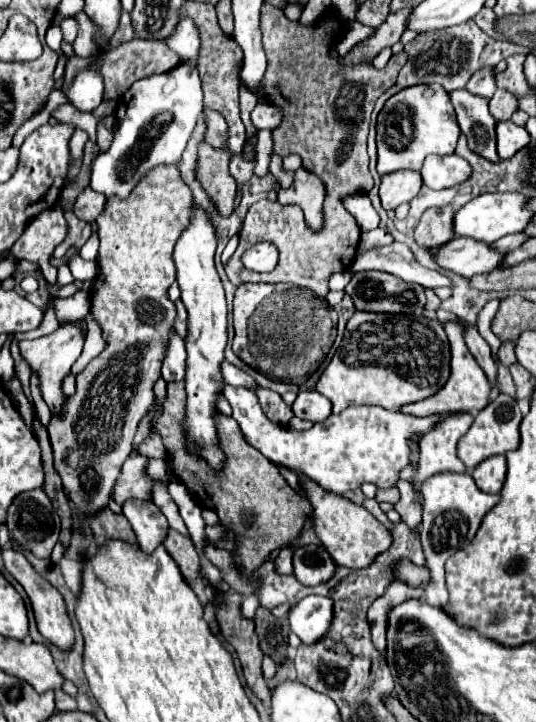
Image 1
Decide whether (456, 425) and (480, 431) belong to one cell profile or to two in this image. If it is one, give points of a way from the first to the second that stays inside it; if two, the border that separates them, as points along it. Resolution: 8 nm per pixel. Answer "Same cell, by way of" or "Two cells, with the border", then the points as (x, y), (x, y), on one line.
Two cells, with the border (468, 473), (467, 467), (458, 457), (457, 446), (459, 440), (473, 425), (474, 414)

